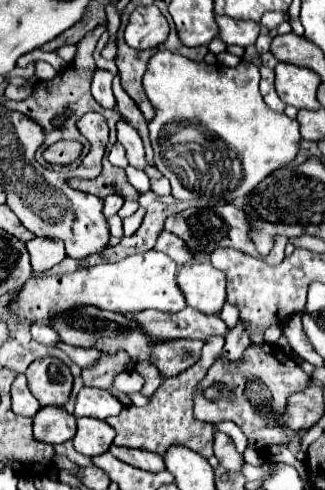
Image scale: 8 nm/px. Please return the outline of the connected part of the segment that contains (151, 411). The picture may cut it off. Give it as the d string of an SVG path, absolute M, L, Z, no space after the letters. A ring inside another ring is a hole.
M220 335L210 337L202 347L200 361L196 365L192 365L192 369L186 369L184 373L180 373L180 377L170 377L168 381L164 381L158 387L158 391L152 395L152 399L146 407L130 405L130 407L124 407L120 411L120 415L108 417L106 423L116 429L114 445L132 447L132 449L146 449L146 451L154 451L158 455L164 455L170 445L186 445L206 459L210 455L214 455L214 451L212 451L214 427L194 419L192 407L194 407L194 391L196 391L198 383L204 379L210 365L220 357L222 347L224 347L224 337L220 337Z

